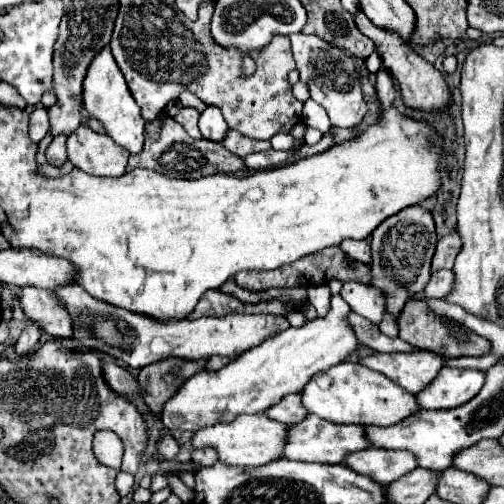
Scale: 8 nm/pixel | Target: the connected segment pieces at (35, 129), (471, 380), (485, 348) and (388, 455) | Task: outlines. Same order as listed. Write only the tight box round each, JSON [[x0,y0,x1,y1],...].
[[29,106,49,142],[415,368,485,410],[399,300,491,358],[343,448,417,486]]

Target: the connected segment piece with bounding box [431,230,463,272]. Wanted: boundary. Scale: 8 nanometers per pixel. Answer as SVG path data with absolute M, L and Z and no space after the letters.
M453 230L449 232L447 236L443 236L439 242L437 242L437 250L435 250L435 256L433 256L433 266L431 270L441 270L441 268L451 268L453 266L453 260L455 256L459 254L463 242L459 238L459 232Z

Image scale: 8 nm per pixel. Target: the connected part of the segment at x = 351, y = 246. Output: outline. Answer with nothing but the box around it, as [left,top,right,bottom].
[347,238,371,262]

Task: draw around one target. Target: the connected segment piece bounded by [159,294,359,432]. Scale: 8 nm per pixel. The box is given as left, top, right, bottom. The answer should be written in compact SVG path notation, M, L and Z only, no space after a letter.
M331 296L331 308L325 316L305 322L299 328L287 328L259 346L243 352L235 362L221 370L199 370L187 378L181 388L163 404L159 420L167 430L195 432L213 422L229 422L237 414L259 414L277 404L285 394L299 392L313 374L345 362L359 346L349 324L349 304L341 296Z

